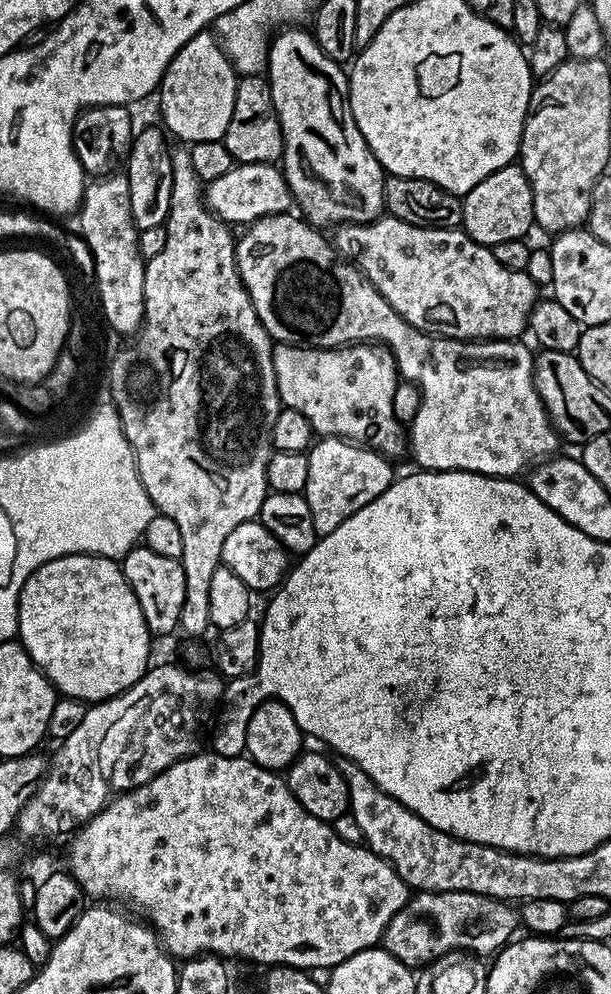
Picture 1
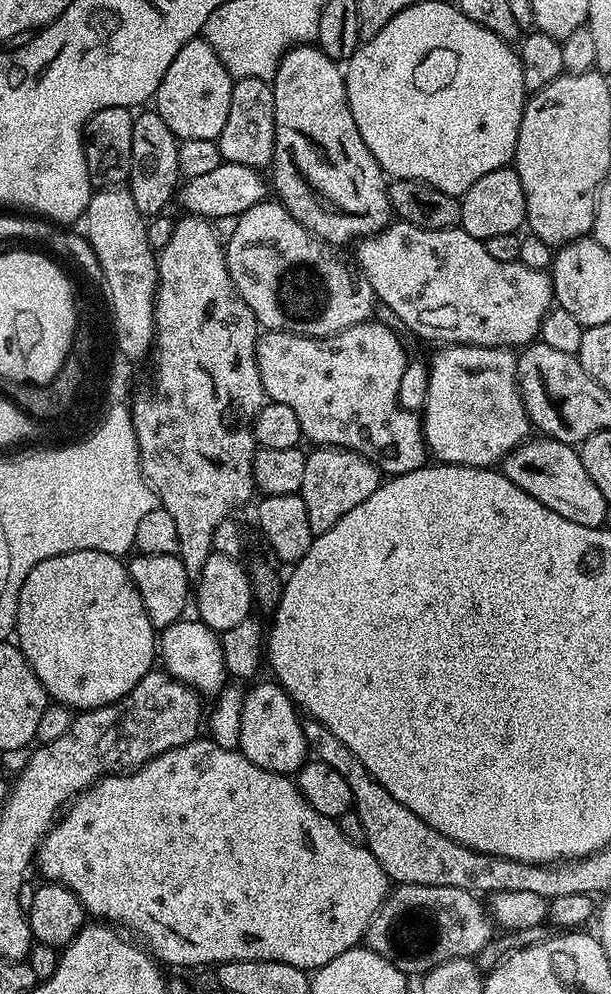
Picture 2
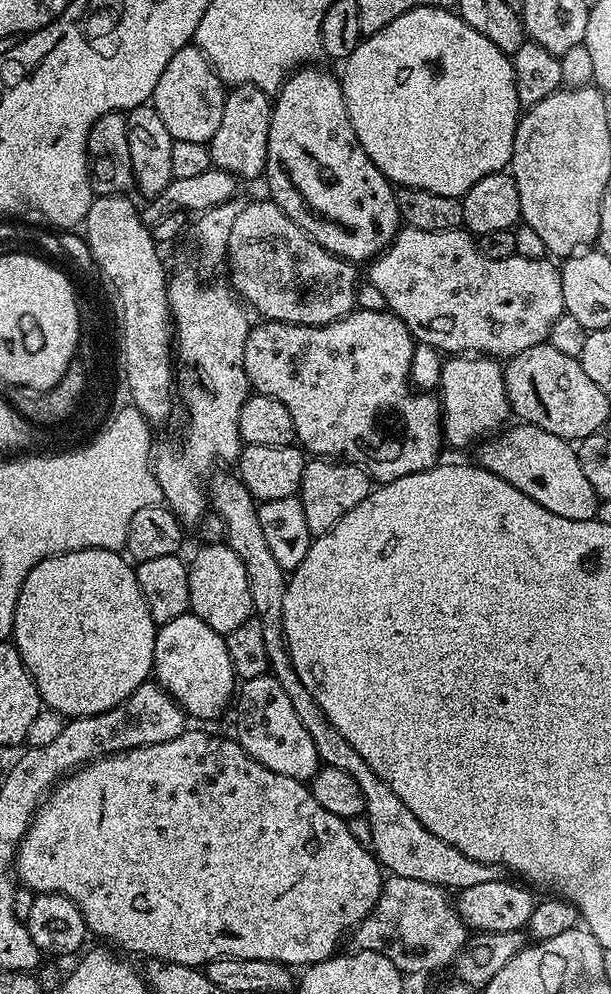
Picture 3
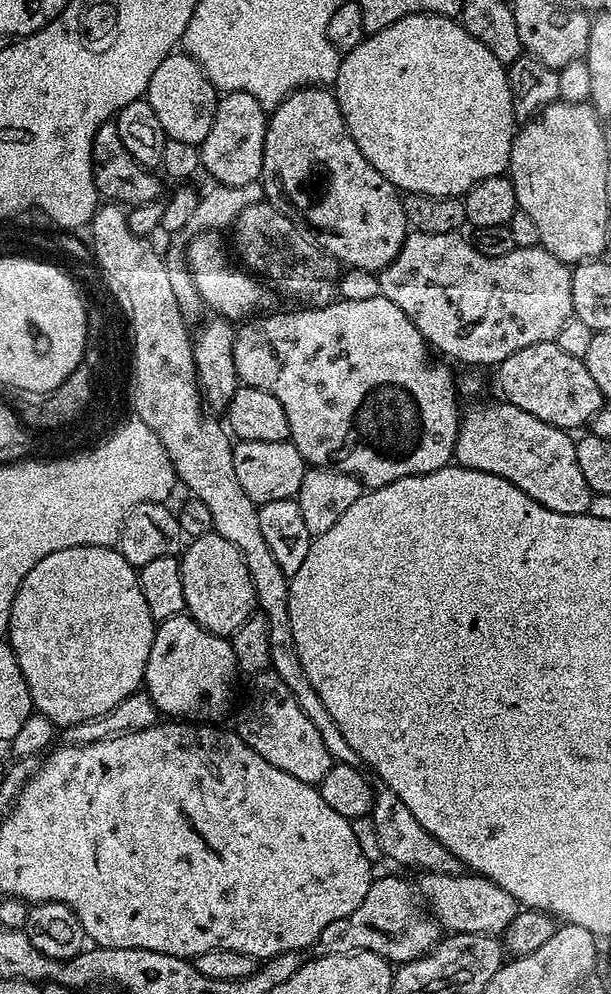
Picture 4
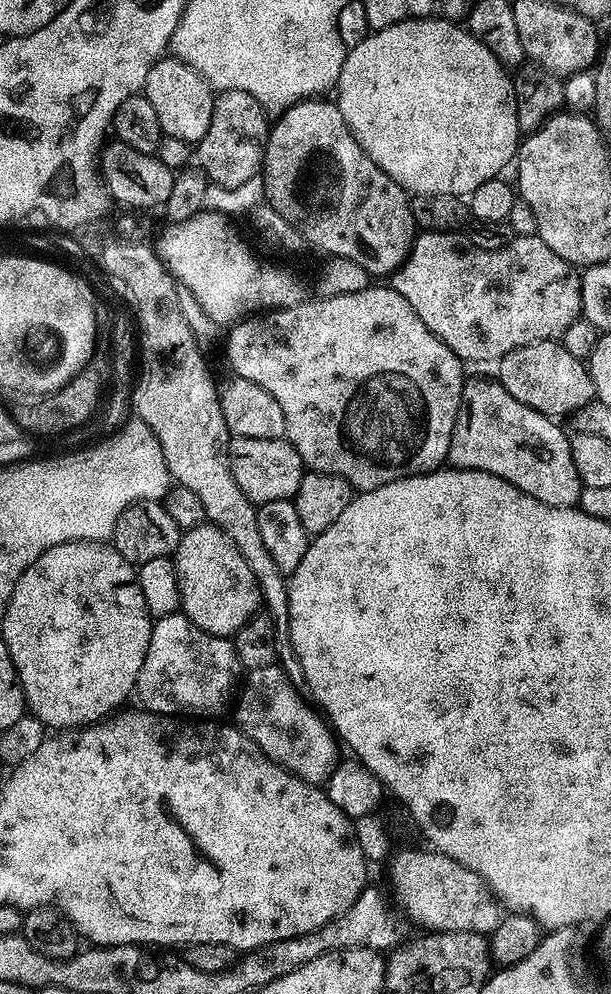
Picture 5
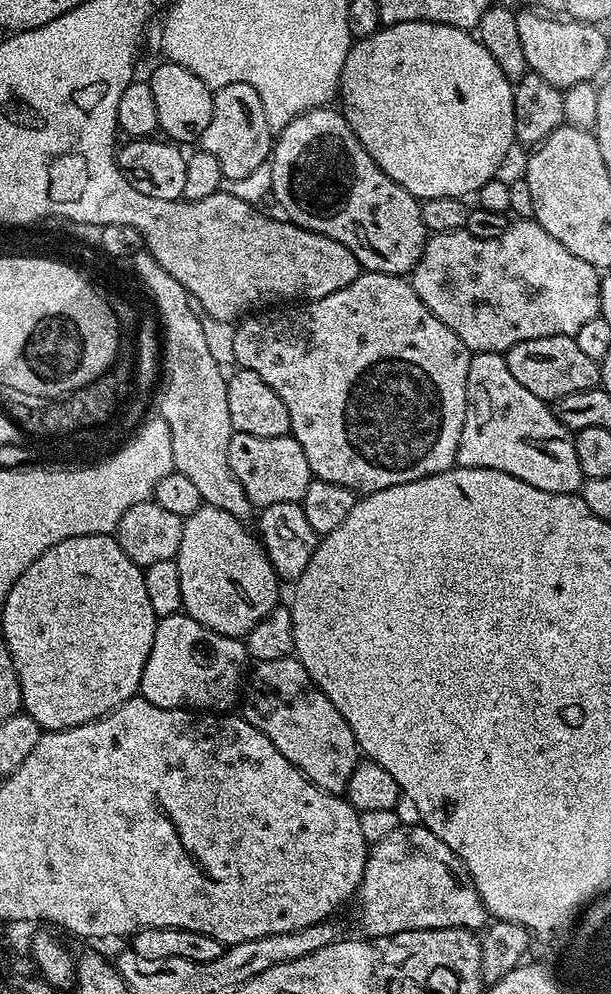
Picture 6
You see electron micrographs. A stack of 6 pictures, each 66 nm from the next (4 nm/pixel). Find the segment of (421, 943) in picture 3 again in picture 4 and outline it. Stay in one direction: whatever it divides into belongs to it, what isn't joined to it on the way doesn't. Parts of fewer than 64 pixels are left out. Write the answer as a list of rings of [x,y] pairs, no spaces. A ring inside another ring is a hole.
[[[384,876],[381,880],[380,877],[373,879],[366,898],[362,898],[362,906],[358,906],[354,914],[338,918],[322,930],[314,948],[317,953],[330,956],[339,952],[373,952],[399,966],[429,952],[441,939],[442,929],[436,917],[418,899],[417,889],[413,885],[411,888],[400,876]]]

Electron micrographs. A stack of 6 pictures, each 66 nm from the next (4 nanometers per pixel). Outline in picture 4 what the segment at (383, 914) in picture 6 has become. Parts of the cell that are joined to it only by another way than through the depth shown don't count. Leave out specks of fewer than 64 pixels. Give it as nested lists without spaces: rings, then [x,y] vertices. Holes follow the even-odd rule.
[[[425,871],[418,883],[418,892],[426,901],[427,907],[436,917],[441,929],[449,933],[469,932],[470,934],[503,934],[506,926],[514,922],[518,905],[514,897],[506,894],[502,886],[484,876],[464,874],[456,876],[455,871],[435,872]]]

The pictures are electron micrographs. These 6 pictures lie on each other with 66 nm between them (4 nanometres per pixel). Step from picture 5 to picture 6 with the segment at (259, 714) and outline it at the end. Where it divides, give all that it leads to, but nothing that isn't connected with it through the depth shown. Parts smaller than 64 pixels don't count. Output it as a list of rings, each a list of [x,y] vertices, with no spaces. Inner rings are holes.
[[[295,658],[259,662],[251,669],[242,692],[242,715],[312,783],[329,794],[347,789],[350,774],[361,763],[362,753],[350,726],[326,698],[324,691]]]

